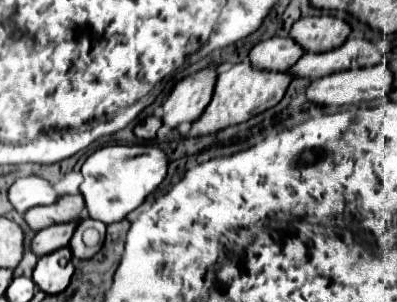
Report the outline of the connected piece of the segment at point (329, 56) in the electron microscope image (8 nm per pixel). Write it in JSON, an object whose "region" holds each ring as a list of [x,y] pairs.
{"region":[[[348,38],[340,48],[330,50],[330,52],[320,52],[312,54],[306,52],[290,70],[288,74],[298,76],[298,78],[310,78],[318,80],[334,72],[350,70],[350,68],[364,68],[364,66],[374,66],[380,62],[380,52],[376,46],[368,40],[356,40]]]}

